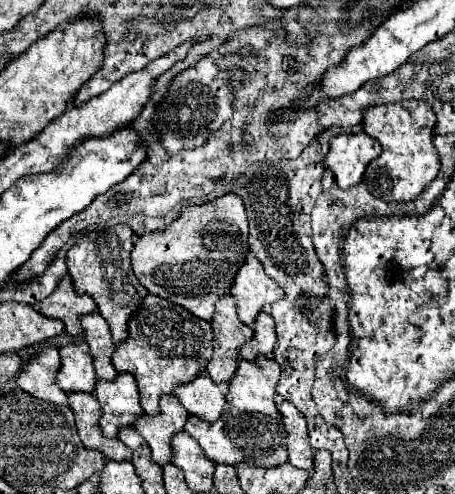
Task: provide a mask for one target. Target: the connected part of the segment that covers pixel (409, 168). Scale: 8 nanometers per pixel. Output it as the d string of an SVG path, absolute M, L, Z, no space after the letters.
M423 100L369 106L363 112L363 132L375 138L383 148L381 156L369 162L363 176L375 198L385 202L411 202L433 182L439 172L439 156L433 146L433 126L435 112Z

